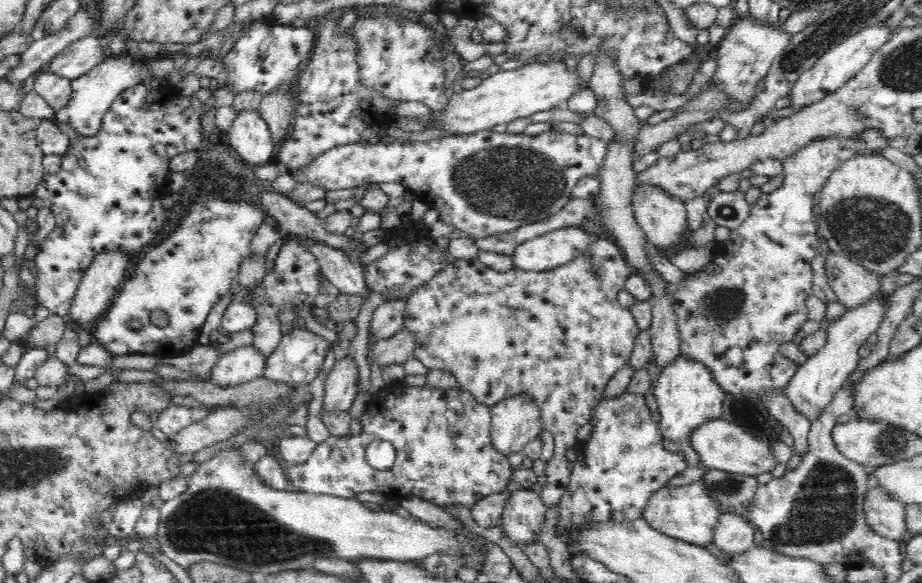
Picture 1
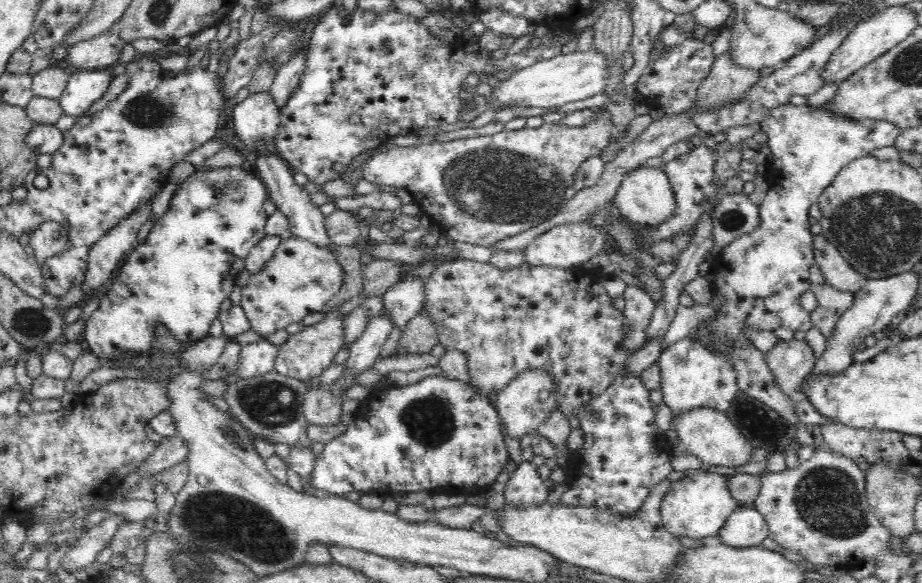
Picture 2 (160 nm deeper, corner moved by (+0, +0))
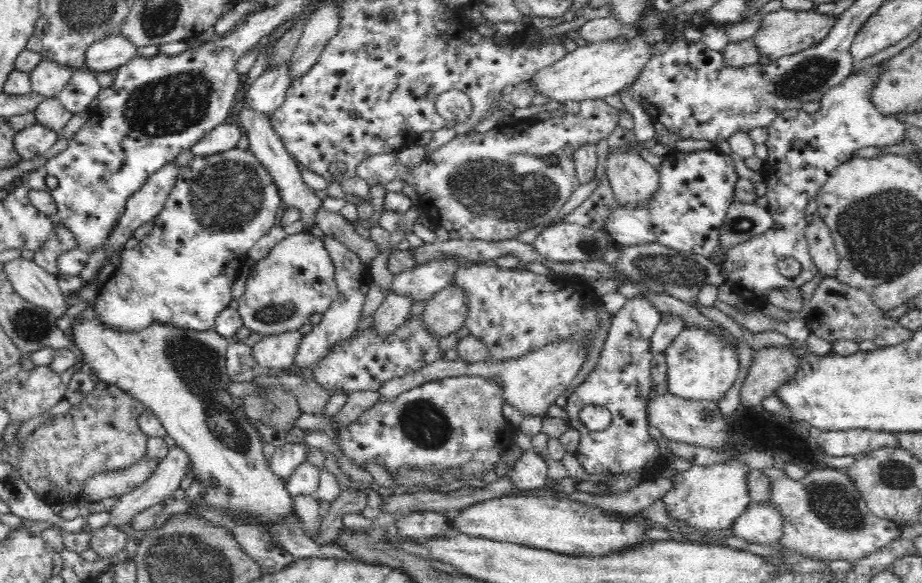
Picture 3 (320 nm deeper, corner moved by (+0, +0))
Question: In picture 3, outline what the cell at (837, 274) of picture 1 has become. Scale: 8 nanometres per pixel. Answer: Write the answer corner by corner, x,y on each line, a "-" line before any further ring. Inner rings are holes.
815,220
806,228
809,251
816,268
826,277
836,279
840,268
840,255
835,249
835,242
830,229
822,220

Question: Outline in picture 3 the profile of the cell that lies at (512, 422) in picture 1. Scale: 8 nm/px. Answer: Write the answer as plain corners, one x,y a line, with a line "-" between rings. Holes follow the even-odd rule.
568,340
568,342
554,342
554,344
544,346
540,350
534,350
534,352
528,352
528,354
520,356
520,358
510,358
510,360
489,359
482,362
466,364
461,360
436,359
431,363
426,363
417,371
412,371
386,381
378,390
378,401
392,399
410,387
418,386
434,379
458,375
481,376
486,378
499,376
501,378
500,385
503,389
503,397
506,404
510,404
512,408
516,408
524,417
547,417
548,408
554,403
562,402
564,399
565,390
581,370
587,355
588,348
585,348
585,342
584,344
577,344

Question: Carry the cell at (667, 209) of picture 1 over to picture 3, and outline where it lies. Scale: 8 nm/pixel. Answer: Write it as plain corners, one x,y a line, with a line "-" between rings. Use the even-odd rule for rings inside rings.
637,149
626,154
608,153
605,172
622,208
644,208
660,192
660,173

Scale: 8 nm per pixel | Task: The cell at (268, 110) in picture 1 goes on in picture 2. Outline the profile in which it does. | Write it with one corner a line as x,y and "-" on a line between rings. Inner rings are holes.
300,48
290,62
280,68
276,73
272,87
270,87
269,95
275,102
275,107
280,111
284,108
287,100
290,100
290,95
300,85
301,74
304,74
305,54
307,48

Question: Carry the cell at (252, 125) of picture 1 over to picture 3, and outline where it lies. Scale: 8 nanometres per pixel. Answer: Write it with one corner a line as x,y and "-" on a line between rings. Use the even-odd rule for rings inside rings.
287,62
280,69
264,71
246,92
244,105
247,106
247,110
267,116
269,124
272,114
285,101
285,94
291,82
288,77

